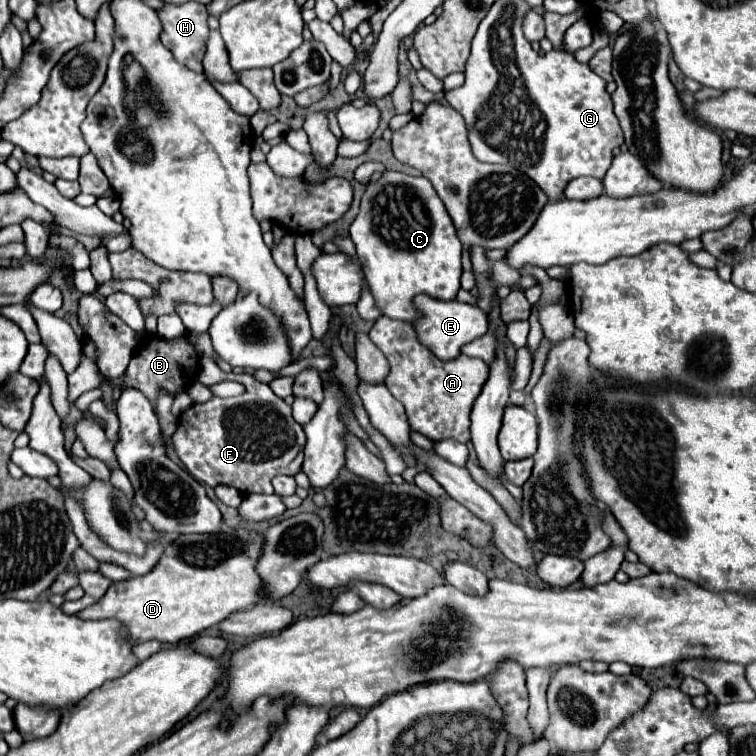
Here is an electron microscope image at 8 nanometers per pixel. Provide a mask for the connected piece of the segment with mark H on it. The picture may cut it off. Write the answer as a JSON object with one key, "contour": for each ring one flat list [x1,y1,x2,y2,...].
{"contour":[[166,3,164,9,158,11,158,15,164,25,164,31,160,35,162,45,172,51,176,61,180,61,196,73,202,73,204,41,210,31,206,23,206,7,200,3]]}

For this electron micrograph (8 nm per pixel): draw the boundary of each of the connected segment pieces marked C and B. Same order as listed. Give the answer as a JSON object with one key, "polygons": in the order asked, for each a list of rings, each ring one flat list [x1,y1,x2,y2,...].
{"polygons":[[[386,171,376,183,370,183,360,205,356,221,350,225,350,237,356,247,356,255,364,267,366,281,382,309,382,315,400,321,414,321,418,317,412,299,418,293,426,293,434,299,456,299,462,275,462,243,458,241,454,223,446,213,440,197,426,177,412,177,398,171]],[[186,331,186,333,182,333,182,337,176,337,174,341,164,341,158,335,146,335,140,341,134,357,130,359,130,365,124,373,120,387,122,389,126,389,126,387,138,389,140,393,144,393,148,397,148,401,152,405,156,405,160,391,166,391,168,395,174,397,176,393,184,391,190,383,196,381,198,363,200,363,202,357,210,357,212,361,216,361,216,353,212,349,208,333]]]}

